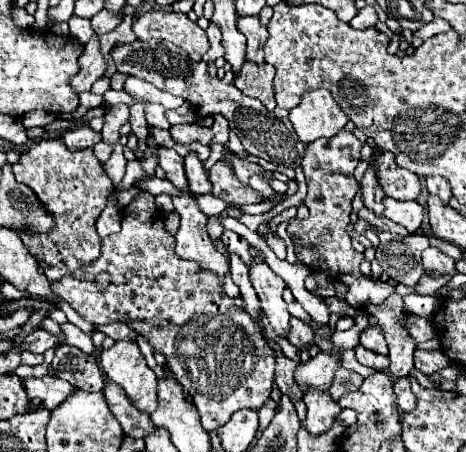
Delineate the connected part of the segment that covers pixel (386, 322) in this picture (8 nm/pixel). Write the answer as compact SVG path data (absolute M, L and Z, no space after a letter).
M391 294L383 304L371 304L365 302L361 308L365 308L369 314L373 314L379 324L381 330L387 338L387 346L389 346L389 372L393 374L393 378L399 376L407 376L409 370L414 368L414 352L417 349L417 342L407 332L405 326L405 310L403 310L403 298L397 294Z

